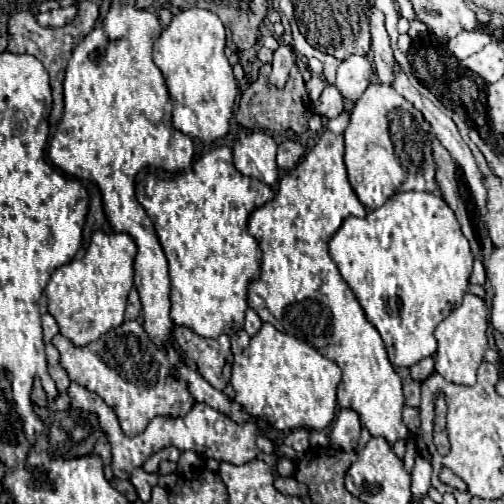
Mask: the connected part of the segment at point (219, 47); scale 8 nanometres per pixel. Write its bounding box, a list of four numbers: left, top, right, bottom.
[153,8,237,142]

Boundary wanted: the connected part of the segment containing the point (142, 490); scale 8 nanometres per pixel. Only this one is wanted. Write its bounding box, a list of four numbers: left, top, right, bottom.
[131,468,157,502]

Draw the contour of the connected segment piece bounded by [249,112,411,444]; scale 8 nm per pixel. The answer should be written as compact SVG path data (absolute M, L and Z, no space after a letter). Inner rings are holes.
M349 112L339 114L337 118L331 118L327 122L327 130L321 134L319 142L313 150L307 152L307 156L293 168L293 172L287 172L279 182L277 196L257 208L249 218L249 234L259 240L261 248L261 274L257 280L249 284L249 306L257 310L263 322L273 324L279 332L285 332L295 338L303 338L309 342L319 354L335 362L341 372L341 384L337 388L337 404L341 408L355 410L361 418L361 426L369 430L371 436L383 436L389 444L393 444L399 438L411 438L411 432L401 422L401 410L403 410L403 385L399 374L393 370L385 344L373 328L373 324L365 318L365 312L361 304L357 302L355 294L347 286L347 282L341 278L335 262L331 260L327 252L327 244L331 236L339 230L345 218L359 216L365 218L367 210L359 202L355 190L351 188L347 180L347 170L343 162L343 132L349 124Z

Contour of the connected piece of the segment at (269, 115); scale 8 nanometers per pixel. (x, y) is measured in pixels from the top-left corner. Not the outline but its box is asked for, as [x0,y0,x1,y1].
[235,64,309,134]

